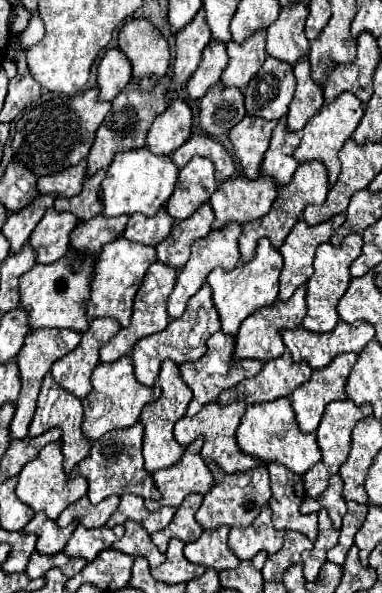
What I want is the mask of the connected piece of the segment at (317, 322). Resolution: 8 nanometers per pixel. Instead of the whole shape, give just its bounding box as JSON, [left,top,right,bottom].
[303,234,363,332]

